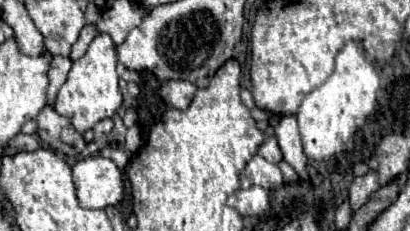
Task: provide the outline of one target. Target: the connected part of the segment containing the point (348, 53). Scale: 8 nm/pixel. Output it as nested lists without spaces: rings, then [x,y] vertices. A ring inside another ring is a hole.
[[[348,42],[336,56],[336,68],[332,76],[304,98],[296,114],[302,148],[310,160],[328,160],[336,152],[340,152],[350,138],[354,138],[356,130],[362,128],[366,120],[374,114],[378,84],[378,72],[366,58],[364,50],[356,42]]]

